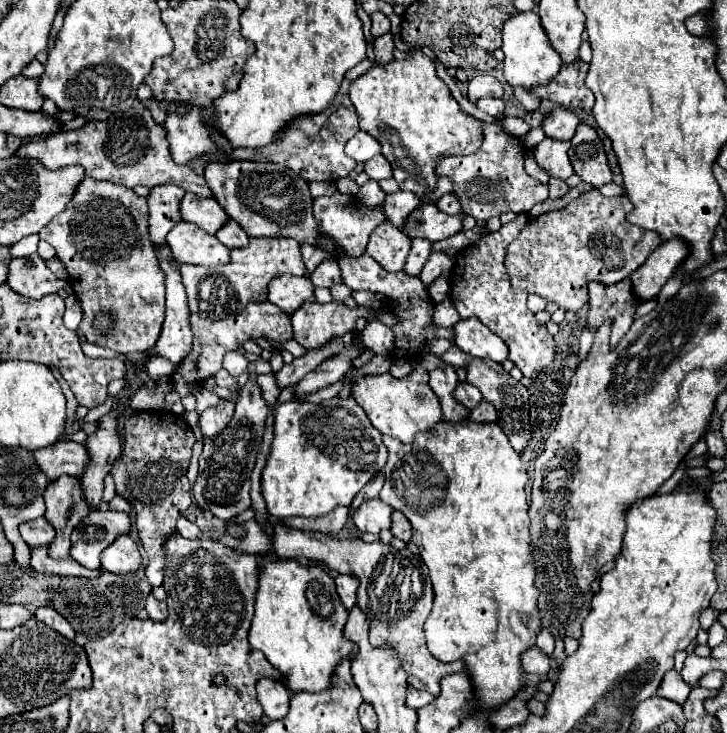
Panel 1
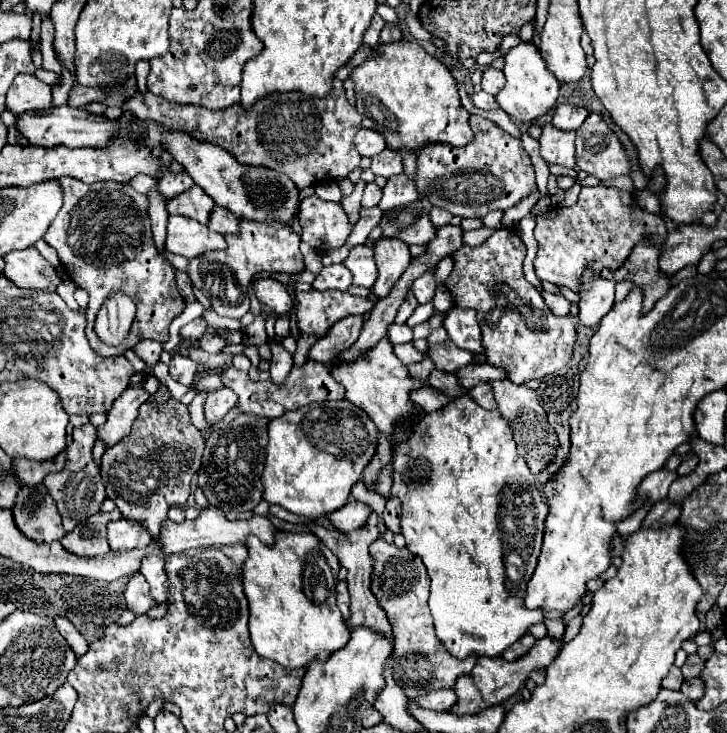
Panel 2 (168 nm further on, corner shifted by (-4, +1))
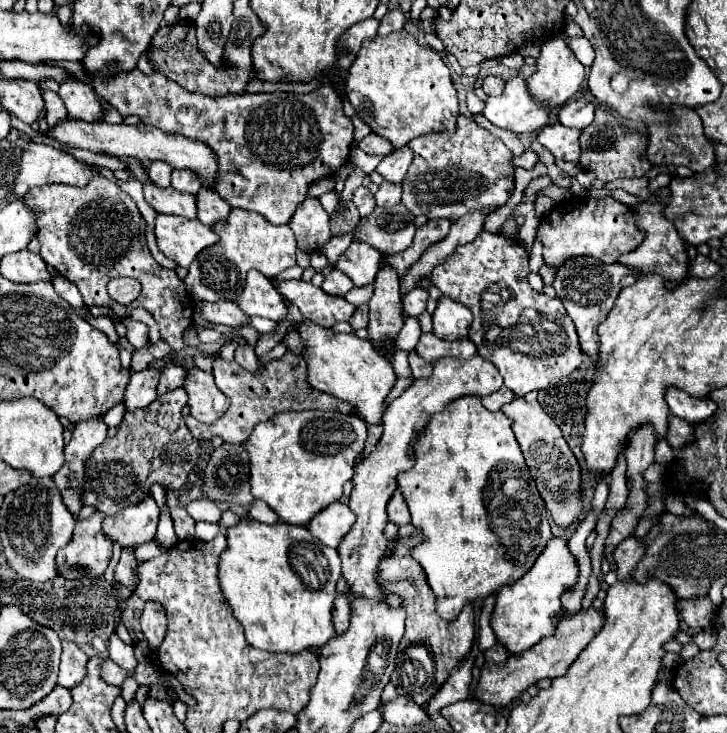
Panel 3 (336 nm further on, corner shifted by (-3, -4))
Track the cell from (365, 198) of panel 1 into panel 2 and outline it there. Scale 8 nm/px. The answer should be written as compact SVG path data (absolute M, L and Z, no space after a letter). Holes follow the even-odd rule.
M369 182L369 184L365 186L365 194L363 194L361 204L363 204L365 208L373 208L373 206L379 204L379 200L381 200L381 188L379 188L375 182Z

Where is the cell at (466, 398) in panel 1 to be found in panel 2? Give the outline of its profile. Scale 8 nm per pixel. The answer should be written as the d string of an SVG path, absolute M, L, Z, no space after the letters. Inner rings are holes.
M433 370L431 374L429 374L429 378L427 378L427 382L433 386L433 388L441 388L441 390L447 390L447 392L451 392L453 394L453 398L457 398L457 396L461 396L463 394L463 390L457 386L457 382L455 382L457 378L453 376L453 374L447 374L447 372L441 372L441 370Z

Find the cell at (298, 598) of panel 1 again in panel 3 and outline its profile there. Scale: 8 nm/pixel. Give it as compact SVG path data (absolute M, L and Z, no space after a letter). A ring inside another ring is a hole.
M242 517L234 527L228 527L228 549L220 557L220 587L234 611L234 617L244 625L246 641L268 653L288 653L298 655L302 651L316 651L320 645L334 637L334 623L330 617L336 581L340 579L340 555L316 541L316 537L298 525L276 523L266 525L260 521L250 521Z

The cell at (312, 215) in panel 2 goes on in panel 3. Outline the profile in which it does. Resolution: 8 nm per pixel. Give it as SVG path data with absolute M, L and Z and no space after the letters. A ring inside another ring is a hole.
M306 197L306 201L296 207L296 213L288 225L292 227L300 249L318 251L332 239L330 217L320 201L312 197Z

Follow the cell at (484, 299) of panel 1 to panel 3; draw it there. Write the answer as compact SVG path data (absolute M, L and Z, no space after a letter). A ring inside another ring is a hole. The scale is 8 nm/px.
M482 231L472 243L460 245L460 249L456 249L456 253L450 255L442 265L438 265L428 277L446 297L466 305L472 311L474 321L470 325L468 337L474 341L480 357L496 365L496 369L504 377L504 385L514 391L516 397L522 397L534 389L544 389L554 379L568 377L582 363L576 327L562 301L536 293L528 283L528 273L528 253L516 239Z

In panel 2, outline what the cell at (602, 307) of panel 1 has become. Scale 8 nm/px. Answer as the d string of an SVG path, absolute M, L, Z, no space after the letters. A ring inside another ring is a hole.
M637 244L633 248L633 254L629 254L629 260L617 270L605 270L601 272L603 278L609 280L633 280L637 286L643 288L645 298L643 298L643 312L649 312L659 298L663 298L669 288L671 288L671 278L659 270L659 256L661 248L657 244Z

